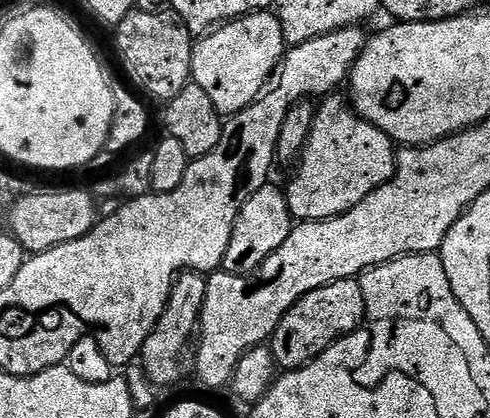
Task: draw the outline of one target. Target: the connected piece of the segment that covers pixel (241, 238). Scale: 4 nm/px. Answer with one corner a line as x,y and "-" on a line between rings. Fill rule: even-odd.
268,184
257,188
249,200
241,208
237,216
237,224
233,224
233,236
229,236
229,248
225,248
222,273
225,274
252,274
285,240
289,240
289,232
293,225
291,209
287,203
287,195
274,184

